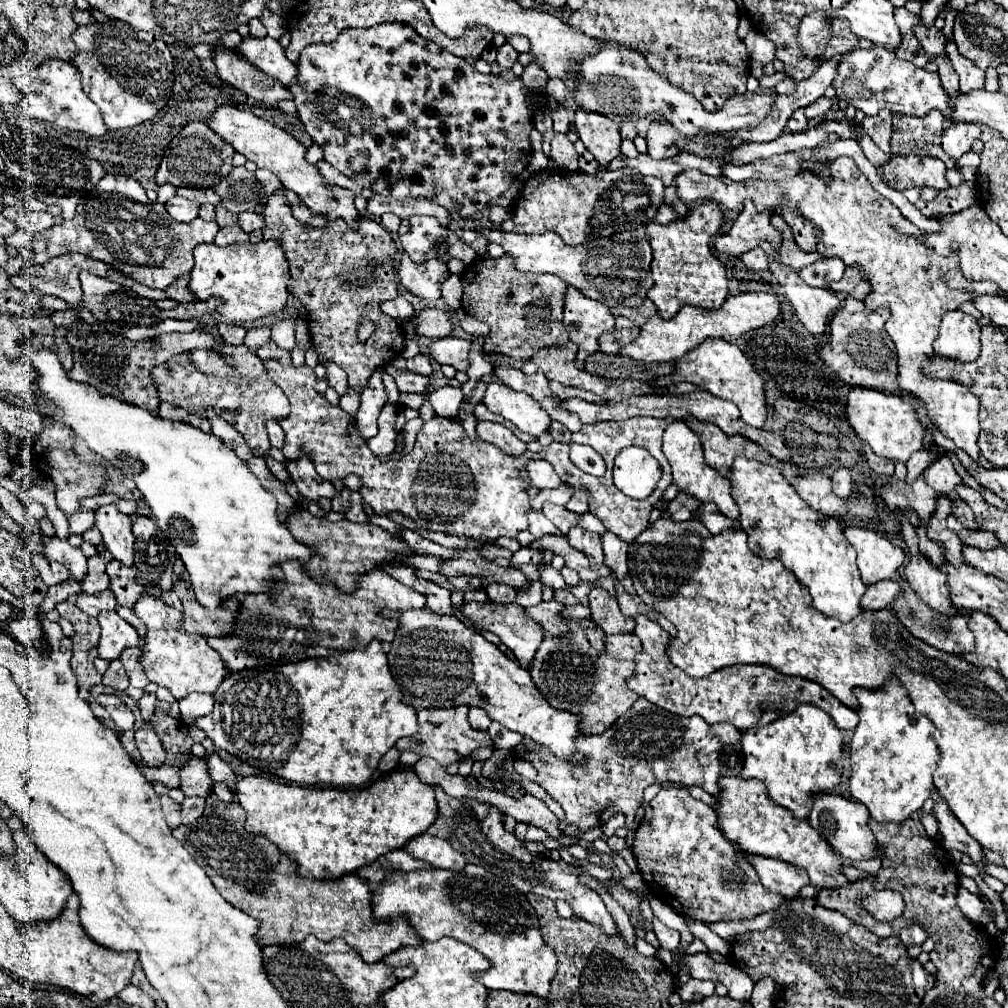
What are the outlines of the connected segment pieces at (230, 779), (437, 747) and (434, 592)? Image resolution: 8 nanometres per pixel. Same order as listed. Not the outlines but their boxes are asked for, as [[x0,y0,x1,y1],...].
[[208,753,238,803],[396,707,492,767],[416,577,454,615]]

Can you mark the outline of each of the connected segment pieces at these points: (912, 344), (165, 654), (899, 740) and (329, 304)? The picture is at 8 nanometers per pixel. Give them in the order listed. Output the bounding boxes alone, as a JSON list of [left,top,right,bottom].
[[676,157,1000,461],[134,595,230,701],[850,677,940,823],[262,191,406,393]]

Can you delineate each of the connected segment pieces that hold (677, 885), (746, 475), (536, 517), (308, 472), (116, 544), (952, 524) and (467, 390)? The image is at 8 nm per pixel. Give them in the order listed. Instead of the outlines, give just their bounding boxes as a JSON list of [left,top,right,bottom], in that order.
[[632,787,782,923],[730,457,866,621],[528,511,564,539],[286,457,340,501],[96,505,134,565],[948,515,1000,549],[462,337,494,395]]

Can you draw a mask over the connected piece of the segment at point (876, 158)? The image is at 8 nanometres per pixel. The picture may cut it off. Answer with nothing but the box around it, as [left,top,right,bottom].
[860,135,890,167]

